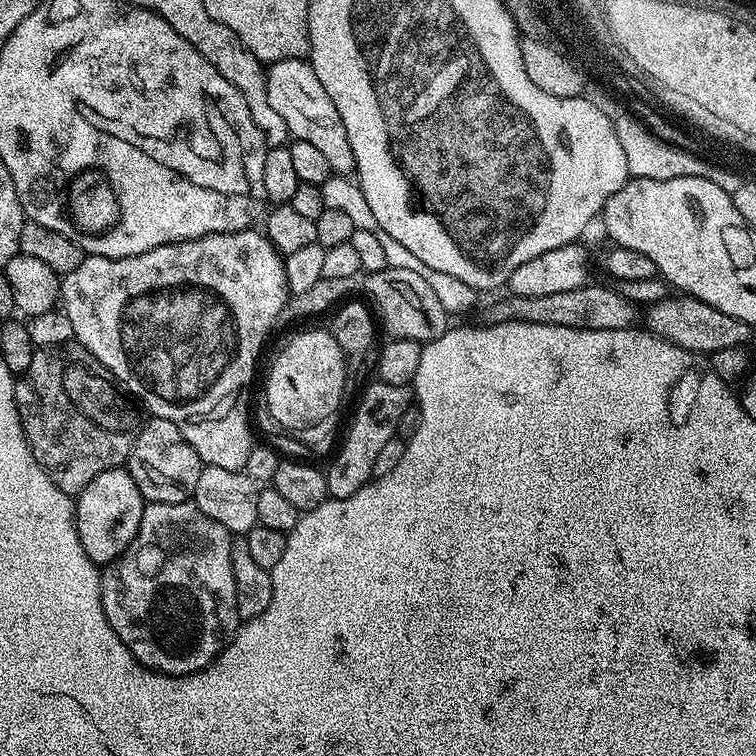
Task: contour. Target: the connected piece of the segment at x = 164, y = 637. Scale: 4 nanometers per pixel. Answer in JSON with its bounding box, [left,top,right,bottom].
[100,502,242,676]

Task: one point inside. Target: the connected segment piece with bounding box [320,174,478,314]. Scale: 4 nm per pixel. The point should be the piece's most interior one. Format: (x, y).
(339, 193)

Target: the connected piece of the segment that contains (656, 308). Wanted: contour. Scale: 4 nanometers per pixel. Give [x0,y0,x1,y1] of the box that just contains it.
[646,294,754,354]

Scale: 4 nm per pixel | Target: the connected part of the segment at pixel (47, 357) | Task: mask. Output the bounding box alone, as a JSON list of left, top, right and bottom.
[14,342,142,498]

